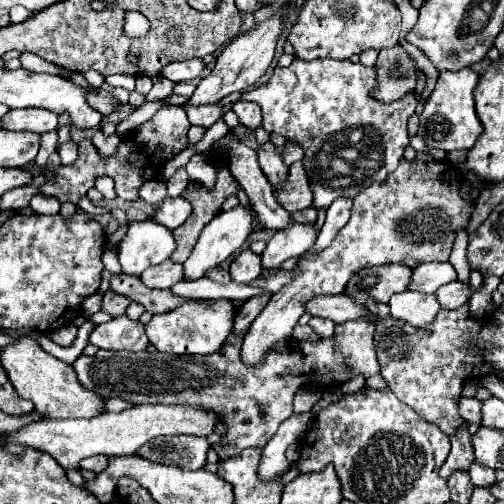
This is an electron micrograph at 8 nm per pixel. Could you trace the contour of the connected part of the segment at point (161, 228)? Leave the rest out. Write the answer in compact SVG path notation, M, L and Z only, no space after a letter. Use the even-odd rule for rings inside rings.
M129 221L127 233L117 245L123 273L139 277L147 267L163 263L171 257L175 239L165 225L155 221Z

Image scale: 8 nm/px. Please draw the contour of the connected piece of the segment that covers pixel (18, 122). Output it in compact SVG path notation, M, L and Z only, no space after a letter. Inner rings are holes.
M11 109L1 117L1 129L5 131L31 131L43 133L57 128L58 115L46 109Z

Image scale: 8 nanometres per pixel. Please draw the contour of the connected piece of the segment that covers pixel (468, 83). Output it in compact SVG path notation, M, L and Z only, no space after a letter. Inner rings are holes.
M469 67L461 71L445 71L439 75L437 85L429 95L425 109L421 113L421 123L417 133L429 147L443 151L455 151L455 149L467 151L475 145L475 141L483 133L483 125L475 115L475 101L473 101L473 91L477 89L477 83L479 75Z

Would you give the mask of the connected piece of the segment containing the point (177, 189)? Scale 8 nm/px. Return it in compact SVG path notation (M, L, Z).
M182 167L178 169L166 183L168 196L173 198L180 196L187 188L189 181L190 179L186 172L186 168Z

